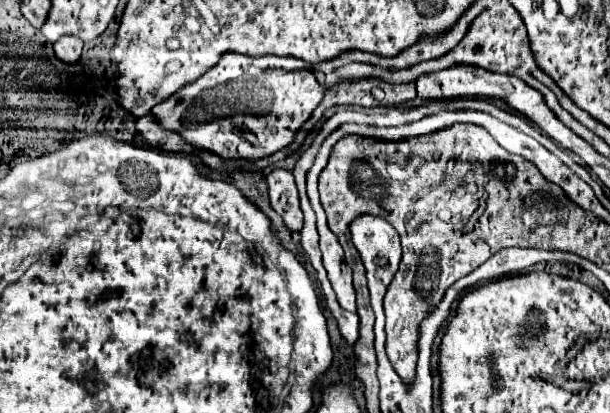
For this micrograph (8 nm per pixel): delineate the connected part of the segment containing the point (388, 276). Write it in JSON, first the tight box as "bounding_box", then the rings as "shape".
{"bounding_box":[350,213,400,375],"shape":[[[370,213],[358,215],[354,219],[354,223],[350,225],[350,235],[352,235],[352,243],[358,249],[362,263],[366,267],[366,277],[368,277],[368,289],[370,289],[370,297],[372,297],[372,309],[376,313],[376,325],[374,325],[374,335],[376,335],[376,353],[378,353],[378,371],[382,371],[384,375],[392,375],[394,369],[386,357],[384,351],[384,311],[382,311],[382,299],[386,293],[386,287],[390,285],[392,277],[394,277],[394,267],[398,267],[398,261],[384,261],[384,259],[400,259],[400,235],[398,231],[392,229],[392,225],[384,219],[384,217],[374,217]]]}

